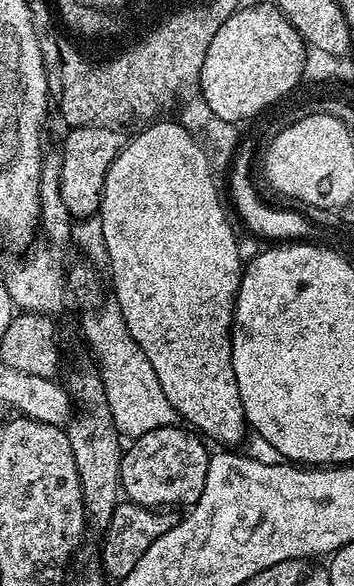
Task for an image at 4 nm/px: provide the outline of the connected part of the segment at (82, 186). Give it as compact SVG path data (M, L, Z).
M101 125L78 127L65 132L60 159L60 190L62 203L66 203L73 218L83 219L99 214L108 168L126 144L126 137L120 133L123 132L119 128L107 129Z

